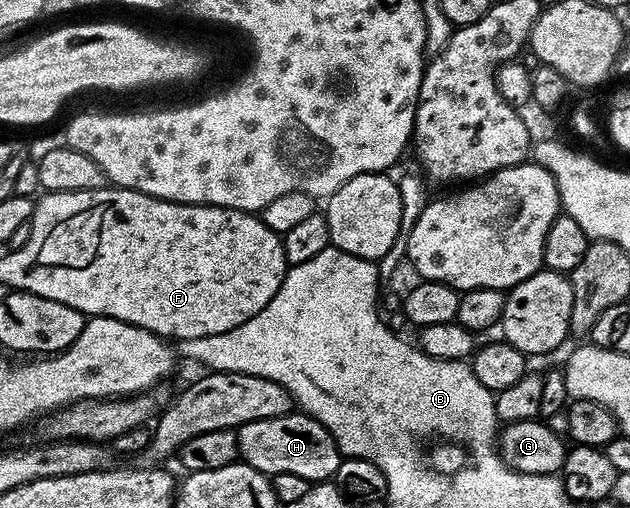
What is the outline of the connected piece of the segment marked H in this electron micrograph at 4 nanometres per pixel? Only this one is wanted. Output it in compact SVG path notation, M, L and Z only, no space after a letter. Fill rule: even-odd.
M293 410L288 415L278 418L246 422L235 435L240 447L239 459L254 470L263 472L269 478L278 474L298 474L298 478L306 478L310 482L328 482L335 477L342 459L342 453L336 444L336 439L314 417L305 416L299 410Z

